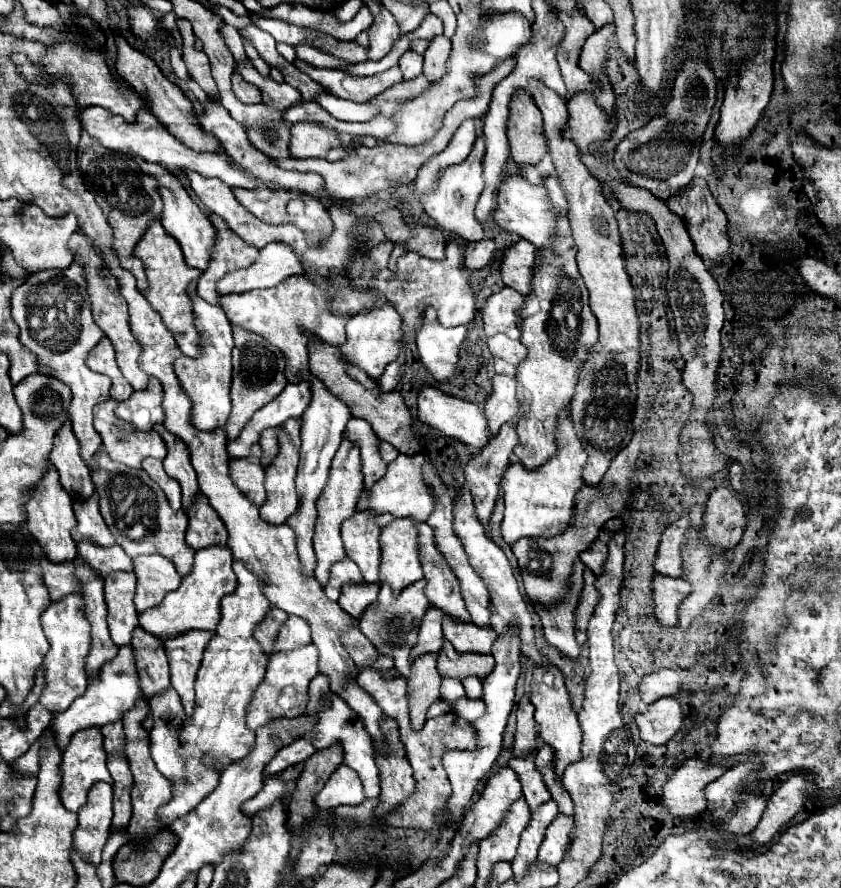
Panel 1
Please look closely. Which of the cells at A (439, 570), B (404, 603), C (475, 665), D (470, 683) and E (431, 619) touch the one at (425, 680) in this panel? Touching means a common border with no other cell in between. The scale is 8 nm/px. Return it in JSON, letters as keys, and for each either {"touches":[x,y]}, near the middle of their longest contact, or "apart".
{"A":"apart","B":{"touches":[410,670]},"C":{"touches":[436,666]},"D":"apart","E":{"touches":[423,654]}}

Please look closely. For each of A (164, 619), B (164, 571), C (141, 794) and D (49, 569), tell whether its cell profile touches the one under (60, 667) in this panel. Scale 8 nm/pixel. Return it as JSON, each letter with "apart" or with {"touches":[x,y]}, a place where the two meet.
{"A":"apart","B":"apart","C":"apart","D":{"touches":[65,596]}}

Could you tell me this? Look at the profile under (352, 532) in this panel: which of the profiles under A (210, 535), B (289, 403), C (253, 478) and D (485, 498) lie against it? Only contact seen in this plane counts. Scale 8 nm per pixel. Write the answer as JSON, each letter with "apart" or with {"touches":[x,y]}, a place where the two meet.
{"A":"apart","B":"apart","C":"apart","D":"apart"}

